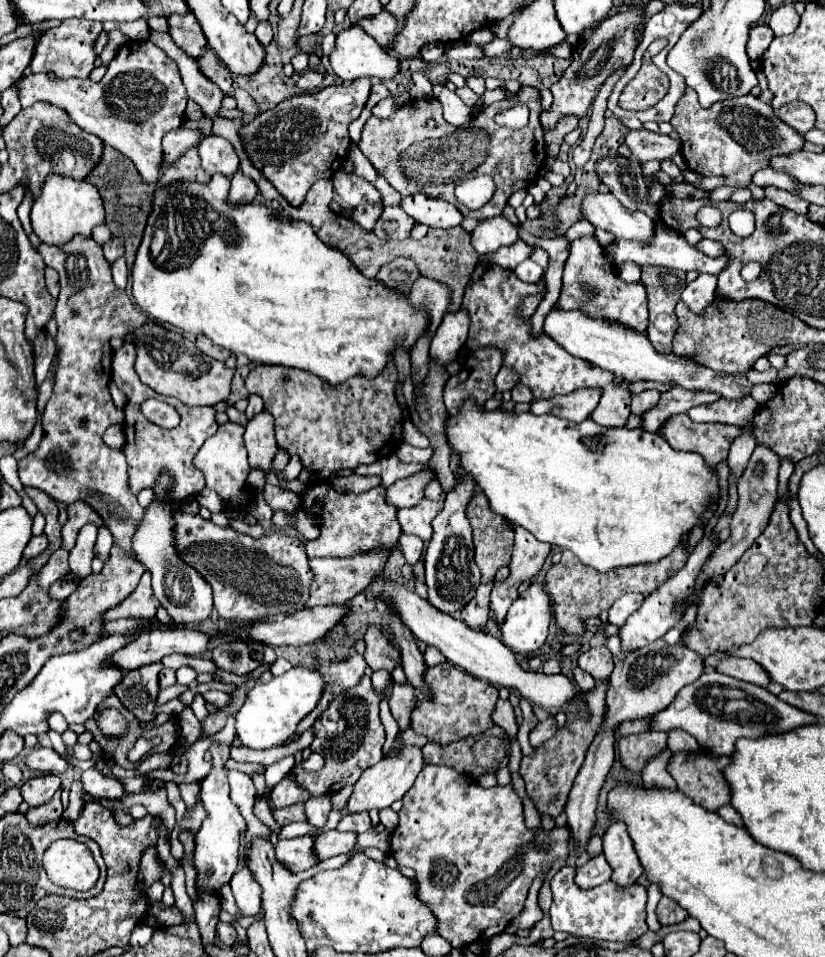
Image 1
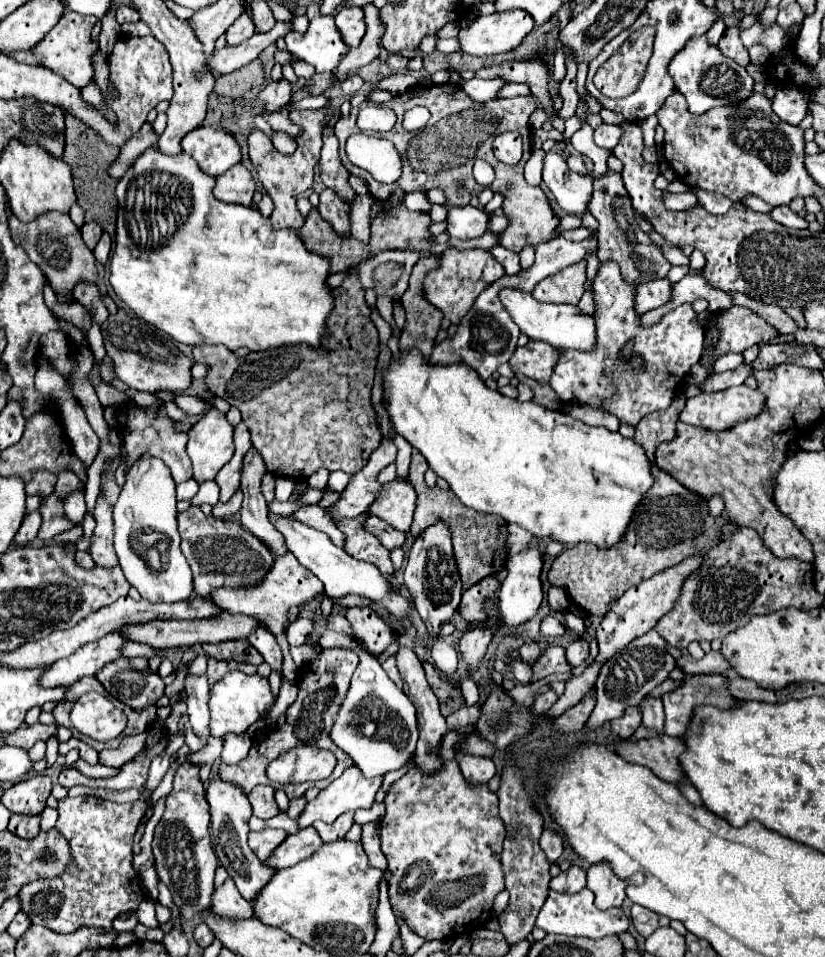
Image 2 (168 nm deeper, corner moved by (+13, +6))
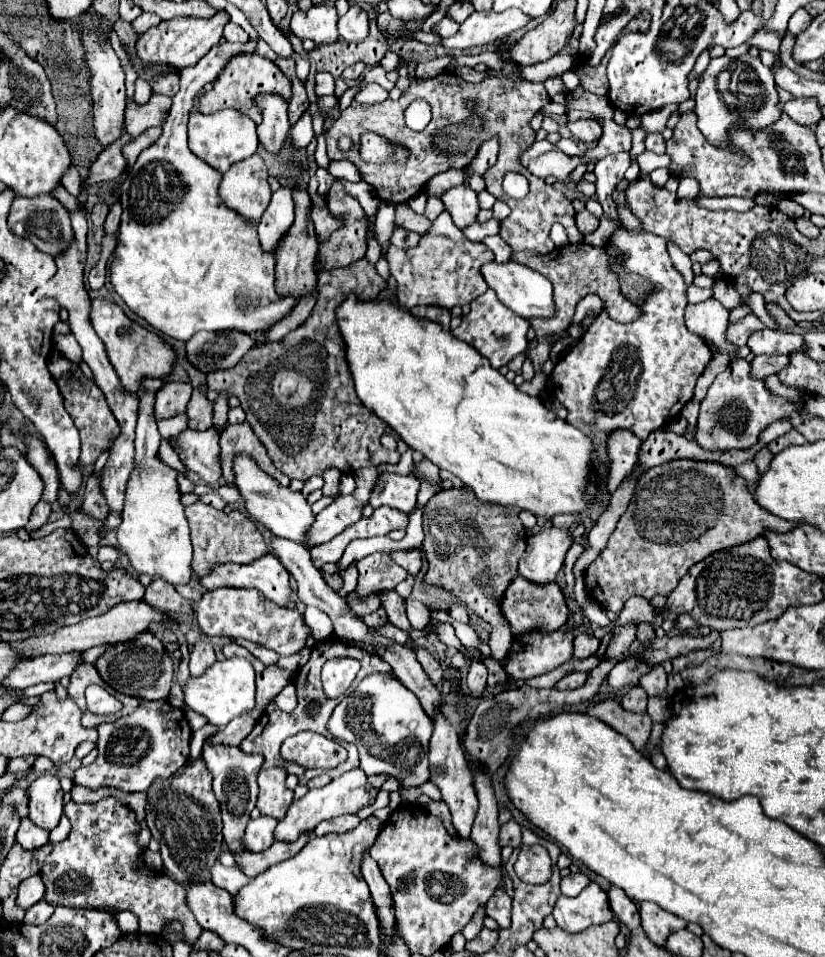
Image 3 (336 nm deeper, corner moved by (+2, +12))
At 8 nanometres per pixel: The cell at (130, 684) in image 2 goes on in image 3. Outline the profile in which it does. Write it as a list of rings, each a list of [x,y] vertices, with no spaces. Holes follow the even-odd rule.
[[[146,630],[146,634],[138,634],[134,642],[118,642],[118,646],[108,646],[106,652],[94,662],[100,678],[110,684],[114,690],[144,698],[144,700],[166,700],[170,686],[172,686],[172,658],[164,650],[162,642],[156,638],[152,630]]]

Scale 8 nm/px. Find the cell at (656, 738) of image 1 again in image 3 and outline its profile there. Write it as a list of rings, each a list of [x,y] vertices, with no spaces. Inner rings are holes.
[[[632,686],[622,696],[622,706],[632,712],[646,712],[646,698],[648,698],[648,694],[640,686]]]

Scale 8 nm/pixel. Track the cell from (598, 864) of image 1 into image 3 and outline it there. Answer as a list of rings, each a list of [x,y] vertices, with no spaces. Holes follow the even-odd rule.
[[[572,874],[572,876],[564,876],[562,878],[560,888],[562,888],[564,896],[578,896],[586,888],[588,882],[590,882],[588,876],[584,876],[584,874]]]

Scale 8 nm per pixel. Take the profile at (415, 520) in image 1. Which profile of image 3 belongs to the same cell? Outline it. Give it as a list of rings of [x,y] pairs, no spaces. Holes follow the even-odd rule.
[[[380,474],[372,494],[370,494],[370,506],[380,508],[380,506],[390,506],[402,512],[410,512],[416,504],[416,494],[418,494],[420,482],[414,476],[398,476],[398,474]]]

